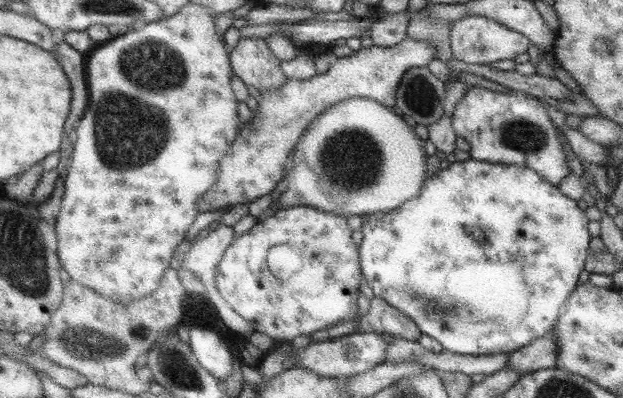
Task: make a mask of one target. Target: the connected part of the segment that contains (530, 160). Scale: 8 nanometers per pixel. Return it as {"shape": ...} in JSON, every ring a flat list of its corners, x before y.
{"shape":[[469,86,456,104,451,124,457,136,470,144,470,155,478,161,527,167,558,186,571,174,563,144,540,98,523,91,497,92]]}

